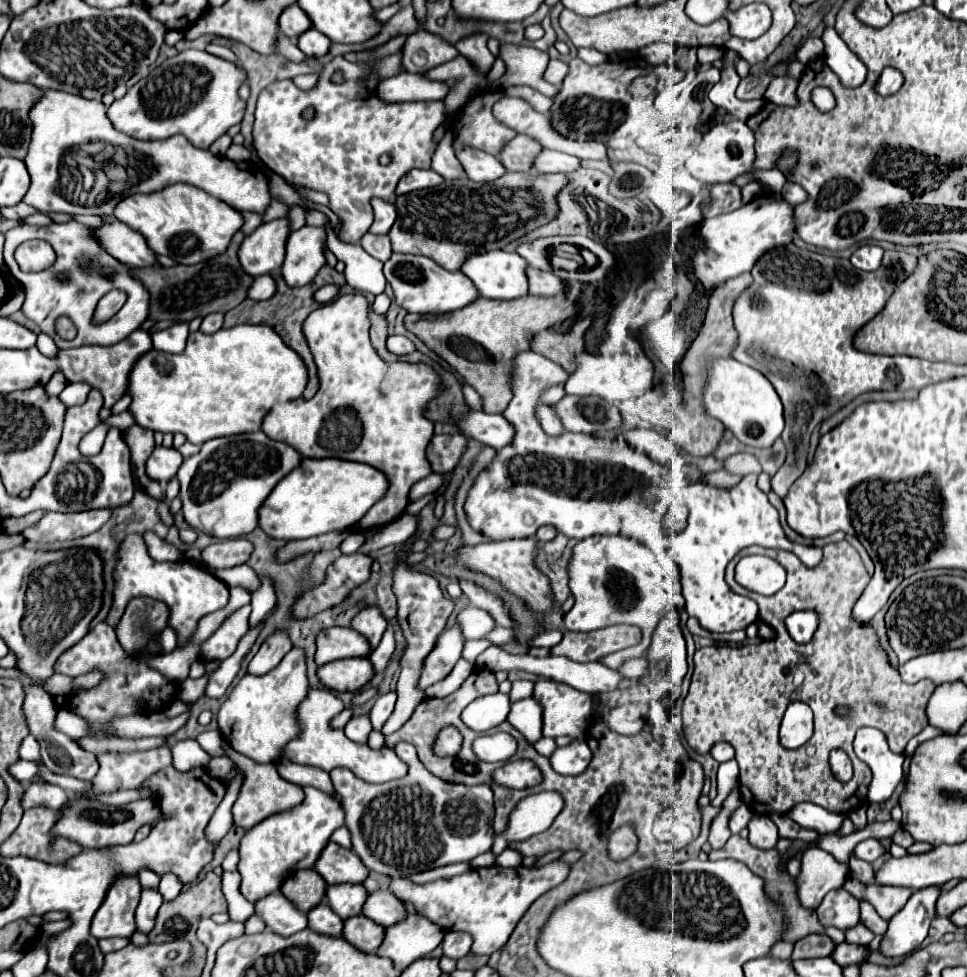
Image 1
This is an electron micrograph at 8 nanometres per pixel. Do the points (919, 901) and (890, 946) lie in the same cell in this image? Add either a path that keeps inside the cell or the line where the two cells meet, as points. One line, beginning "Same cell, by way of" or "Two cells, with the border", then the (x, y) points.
Same cell, by way of (907, 924)

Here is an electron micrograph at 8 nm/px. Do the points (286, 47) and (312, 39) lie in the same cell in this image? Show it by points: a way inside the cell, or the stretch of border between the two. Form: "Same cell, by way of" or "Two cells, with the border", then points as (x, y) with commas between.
Two cells, with the border (296, 40), (298, 48), (307, 57)

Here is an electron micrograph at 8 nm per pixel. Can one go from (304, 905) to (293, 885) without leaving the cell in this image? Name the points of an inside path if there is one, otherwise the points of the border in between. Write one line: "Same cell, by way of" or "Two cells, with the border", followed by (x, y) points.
Same cell, by way of (299, 895)

